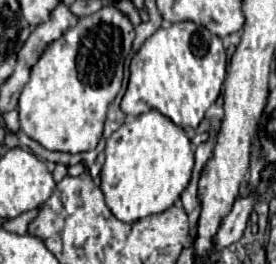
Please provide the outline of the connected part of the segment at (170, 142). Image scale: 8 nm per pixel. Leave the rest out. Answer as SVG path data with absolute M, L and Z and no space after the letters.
M157 110L127 120L107 140L105 164L101 170L101 190L109 210L121 222L159 214L179 200L193 172L193 146L183 128L169 122Z

